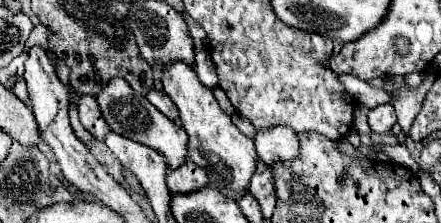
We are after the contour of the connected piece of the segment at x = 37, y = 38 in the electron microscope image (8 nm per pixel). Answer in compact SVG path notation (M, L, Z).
M37 24L37 26L33 28L33 32L29 34L29 40L27 40L27 50L29 50L31 46L43 46L43 48L47 50L47 36L49 36L49 30L47 30L45 26Z

